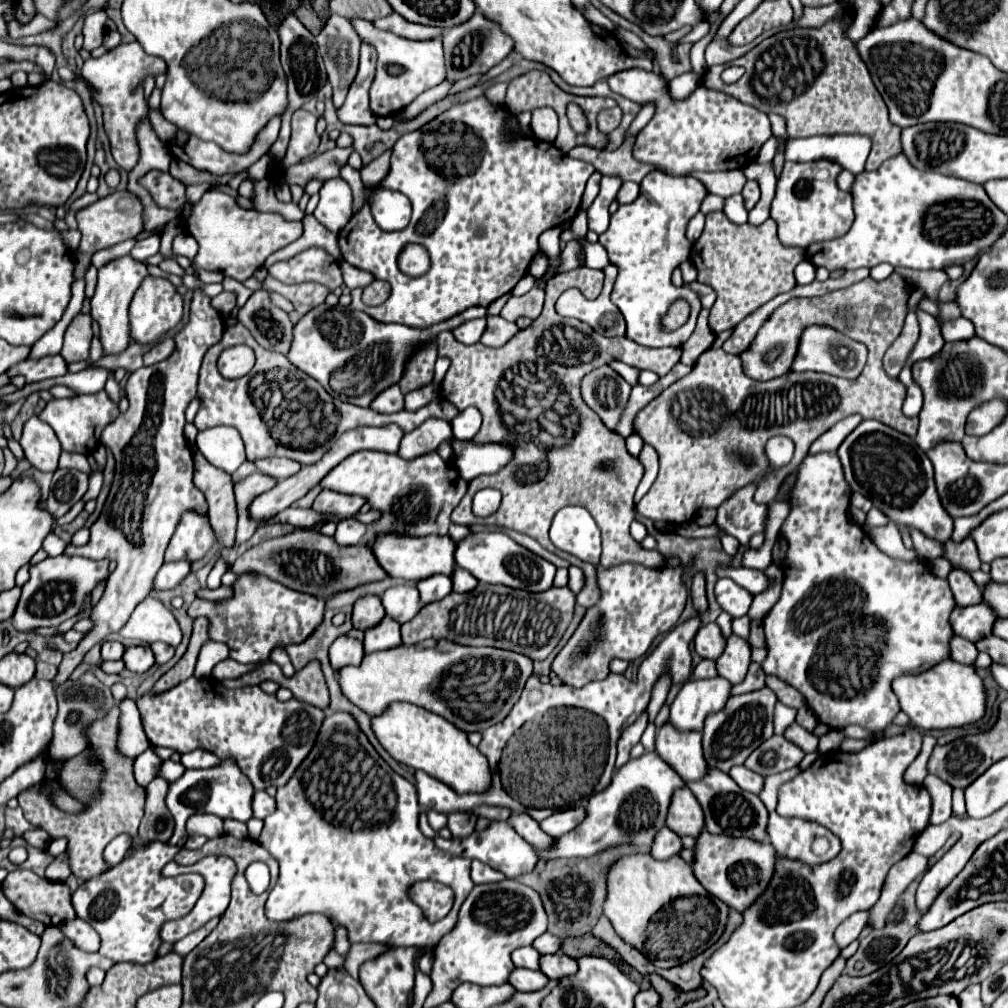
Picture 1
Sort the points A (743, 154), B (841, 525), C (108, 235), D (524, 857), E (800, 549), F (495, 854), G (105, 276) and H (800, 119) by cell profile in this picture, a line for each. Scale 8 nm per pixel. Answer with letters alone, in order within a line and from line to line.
A
B E
C
D F
G
H

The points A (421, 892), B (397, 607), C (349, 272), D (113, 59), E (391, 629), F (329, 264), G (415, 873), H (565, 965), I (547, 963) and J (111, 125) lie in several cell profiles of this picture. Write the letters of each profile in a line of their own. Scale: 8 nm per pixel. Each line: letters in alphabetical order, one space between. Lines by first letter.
A
B
C
D J
E
F
G
H I

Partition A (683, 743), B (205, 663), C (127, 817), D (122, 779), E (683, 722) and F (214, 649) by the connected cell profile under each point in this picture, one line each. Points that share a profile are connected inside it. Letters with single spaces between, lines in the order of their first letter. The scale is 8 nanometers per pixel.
A
B F
C D
E

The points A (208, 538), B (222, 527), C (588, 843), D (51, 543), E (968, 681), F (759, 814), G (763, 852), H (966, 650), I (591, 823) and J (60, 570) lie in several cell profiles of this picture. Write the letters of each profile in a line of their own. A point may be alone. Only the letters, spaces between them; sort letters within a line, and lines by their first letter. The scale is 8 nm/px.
A
B
C I
D
E
F
G
H
J

